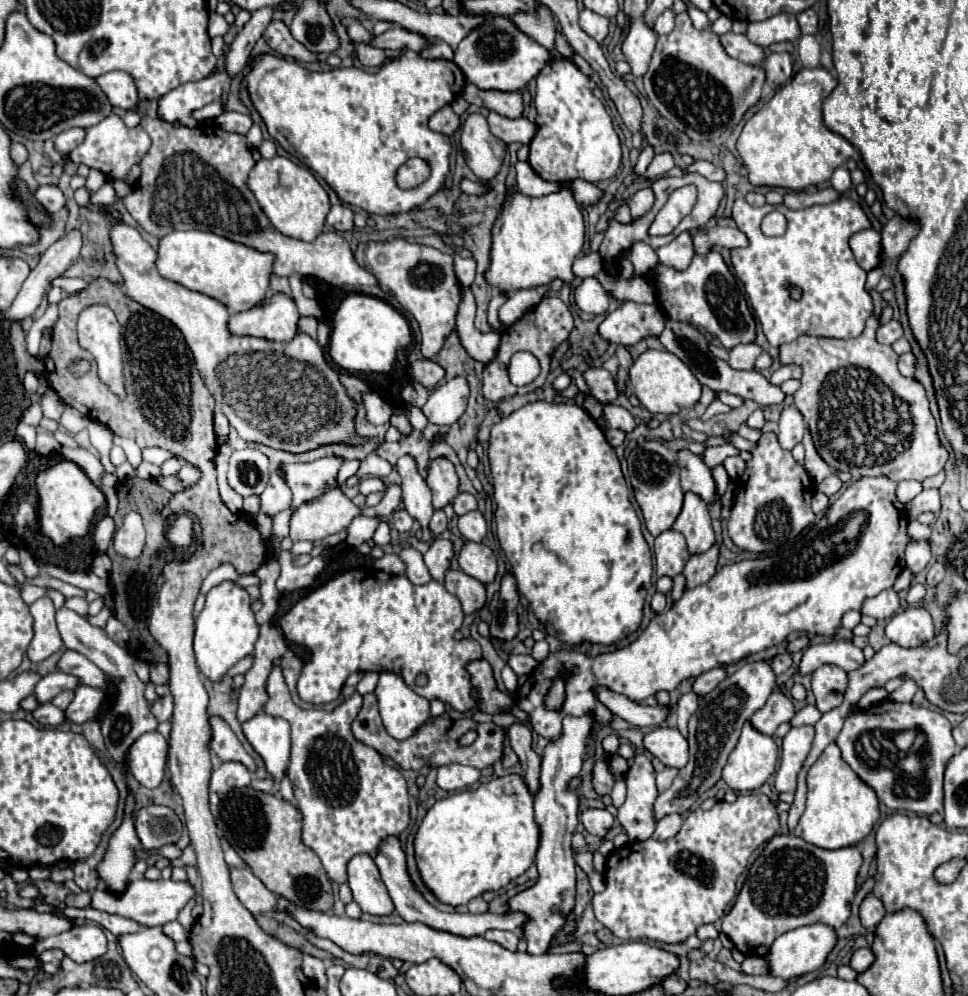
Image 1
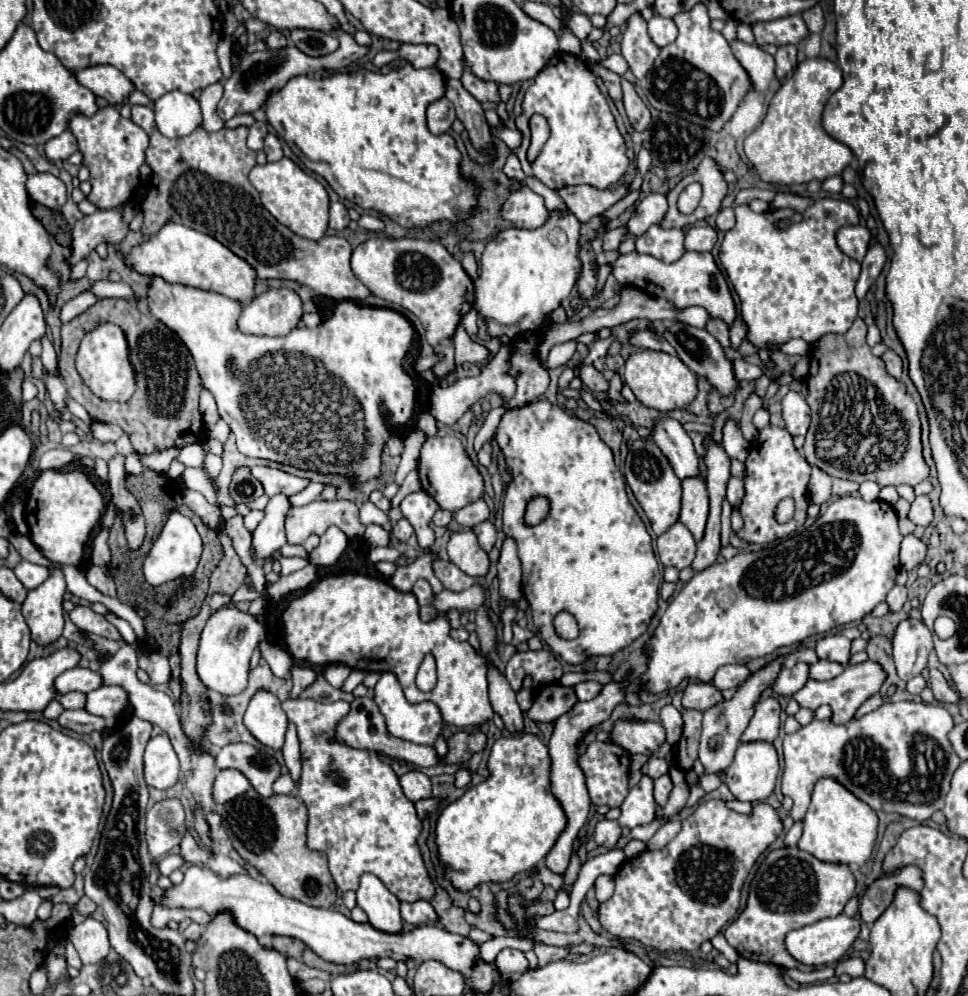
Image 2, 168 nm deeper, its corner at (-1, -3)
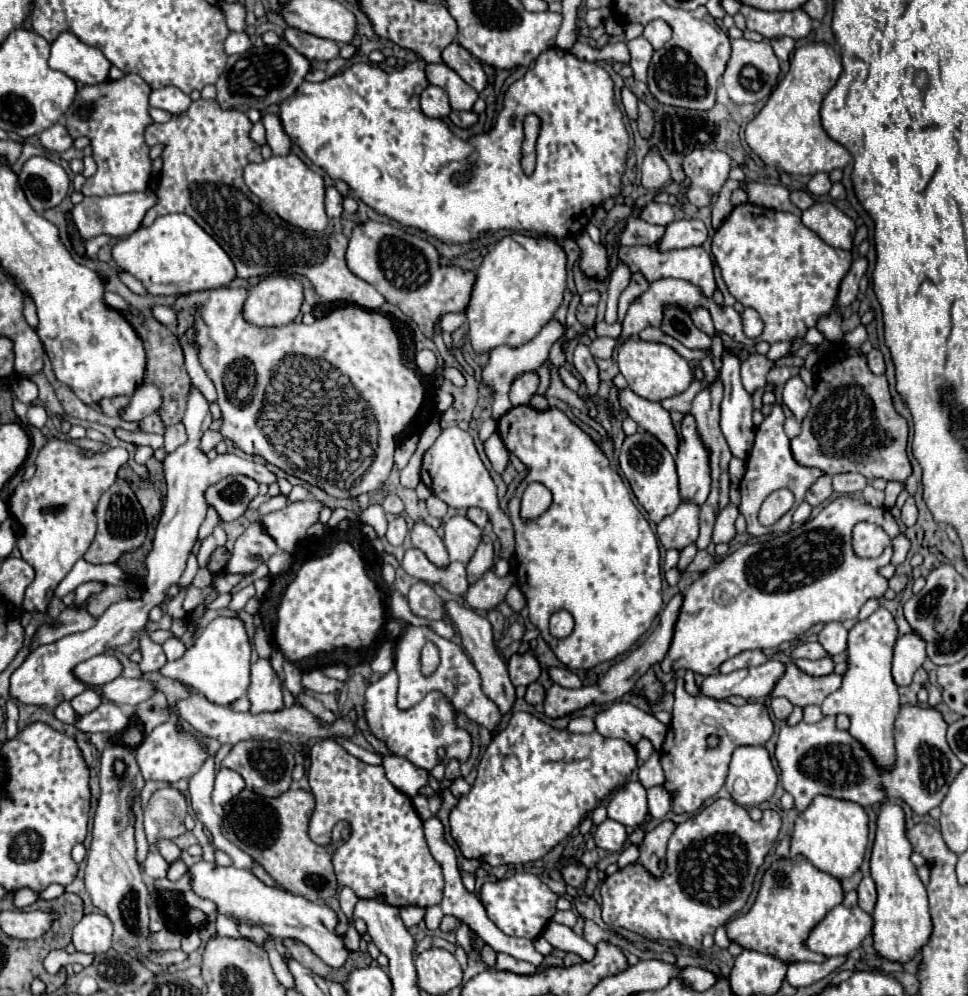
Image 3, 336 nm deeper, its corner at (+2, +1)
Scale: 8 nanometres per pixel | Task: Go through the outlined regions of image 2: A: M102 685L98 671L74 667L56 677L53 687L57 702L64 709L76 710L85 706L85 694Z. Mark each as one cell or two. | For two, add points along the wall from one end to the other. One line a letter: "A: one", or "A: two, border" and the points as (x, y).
A: two, border (84, 695), (80, 691), (68, 691), (56, 698)

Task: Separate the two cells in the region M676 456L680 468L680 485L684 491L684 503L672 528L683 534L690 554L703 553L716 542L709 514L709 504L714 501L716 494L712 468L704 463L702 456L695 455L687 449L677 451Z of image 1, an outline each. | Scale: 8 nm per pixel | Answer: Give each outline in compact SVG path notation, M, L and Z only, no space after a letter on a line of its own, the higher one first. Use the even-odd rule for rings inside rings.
M687 449L677 451L676 456L680 468L682 491L693 492L707 504L711 504L716 494L712 468L704 463L702 456L695 455Z
M684 492L684 503L672 528L685 537L690 554L703 553L716 542L709 504L693 492Z

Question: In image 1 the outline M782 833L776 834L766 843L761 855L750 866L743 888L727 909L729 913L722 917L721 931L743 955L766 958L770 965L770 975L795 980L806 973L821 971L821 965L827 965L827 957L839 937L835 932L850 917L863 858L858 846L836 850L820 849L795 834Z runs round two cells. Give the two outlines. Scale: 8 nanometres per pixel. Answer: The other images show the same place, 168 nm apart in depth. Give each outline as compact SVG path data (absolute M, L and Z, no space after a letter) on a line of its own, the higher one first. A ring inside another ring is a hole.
M782 833L776 834L766 843L761 855L750 866L747 879L736 900L727 909L729 913L722 917L721 931L729 937L735 949L747 957L766 958L774 941L783 933L803 925L821 922L838 930L851 914L851 903L856 896L856 882L859 880L858 871L863 864L858 846L836 850L820 849L795 834Z
M817 922L783 933L774 941L771 950L766 955L768 965L770 965L770 975L795 980L806 973L821 971L821 965L823 967L827 965L827 957L838 941L839 934L835 933L836 931L829 925Z

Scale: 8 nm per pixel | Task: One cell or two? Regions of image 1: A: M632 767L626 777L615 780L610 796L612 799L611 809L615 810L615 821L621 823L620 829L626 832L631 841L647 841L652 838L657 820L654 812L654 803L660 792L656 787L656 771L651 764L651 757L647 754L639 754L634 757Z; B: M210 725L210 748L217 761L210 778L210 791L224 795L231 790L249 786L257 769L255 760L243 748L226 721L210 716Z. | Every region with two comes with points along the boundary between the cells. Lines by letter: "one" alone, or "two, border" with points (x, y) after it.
A: two, border (624, 778), (625, 797), (616, 811)
B: two, border (217, 762), (237, 761), (253, 772)

